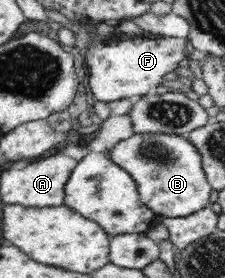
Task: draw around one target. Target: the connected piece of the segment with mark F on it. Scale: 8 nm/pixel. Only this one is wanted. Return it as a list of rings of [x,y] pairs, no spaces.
[[[162,35],[157,40],[146,38],[121,39],[117,36],[115,42],[106,42],[105,39],[101,45],[92,44],[83,55],[84,65],[89,68],[89,88],[91,96],[101,102],[115,102],[121,99],[132,99],[145,96],[152,93],[159,85],[161,80],[166,81],[168,72],[173,72],[179,68],[179,62],[188,57],[187,38]]]

